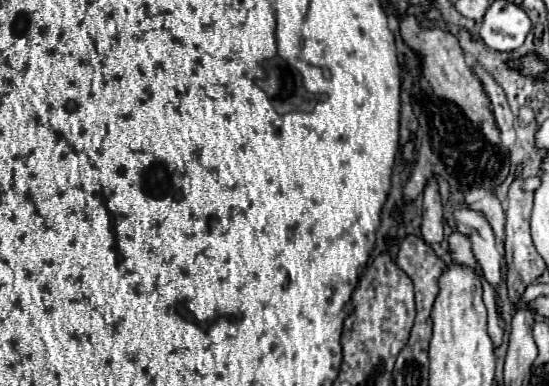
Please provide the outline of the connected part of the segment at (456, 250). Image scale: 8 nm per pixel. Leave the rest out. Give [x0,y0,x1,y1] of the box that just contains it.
[449,233,479,273]

